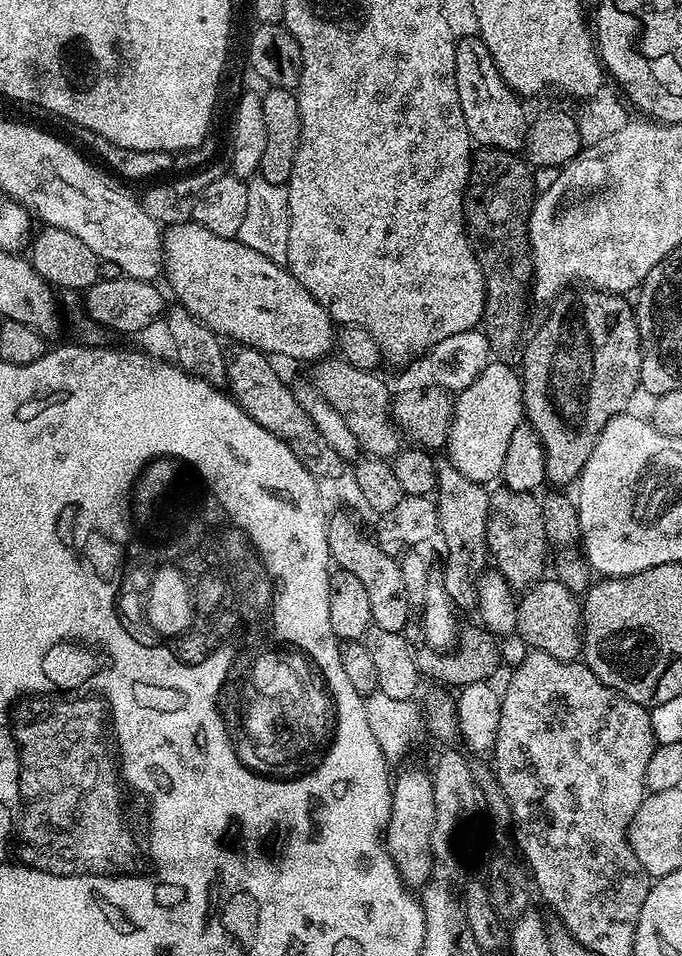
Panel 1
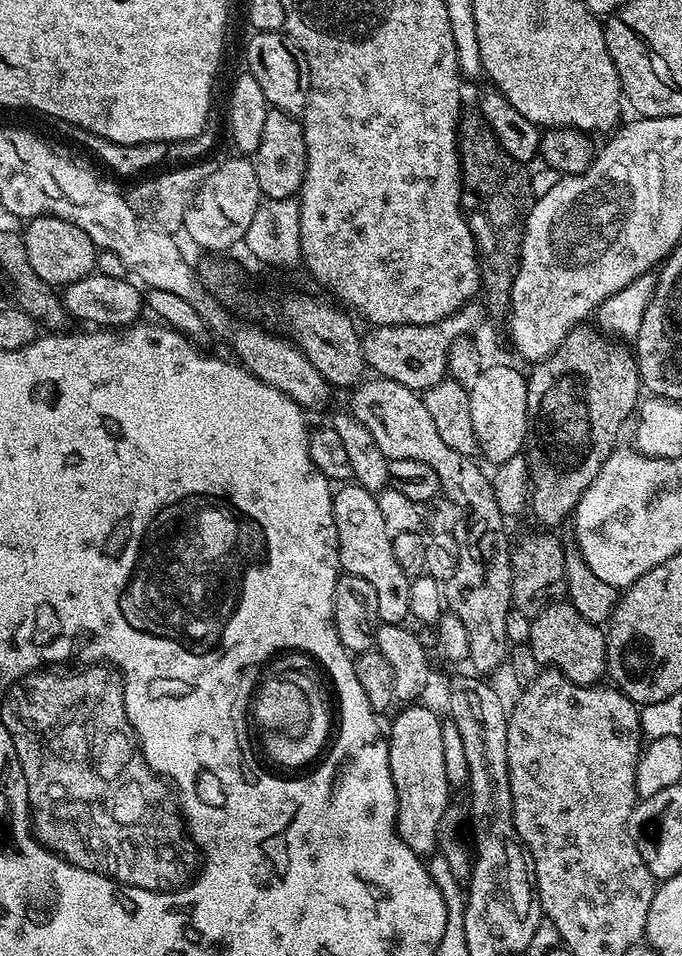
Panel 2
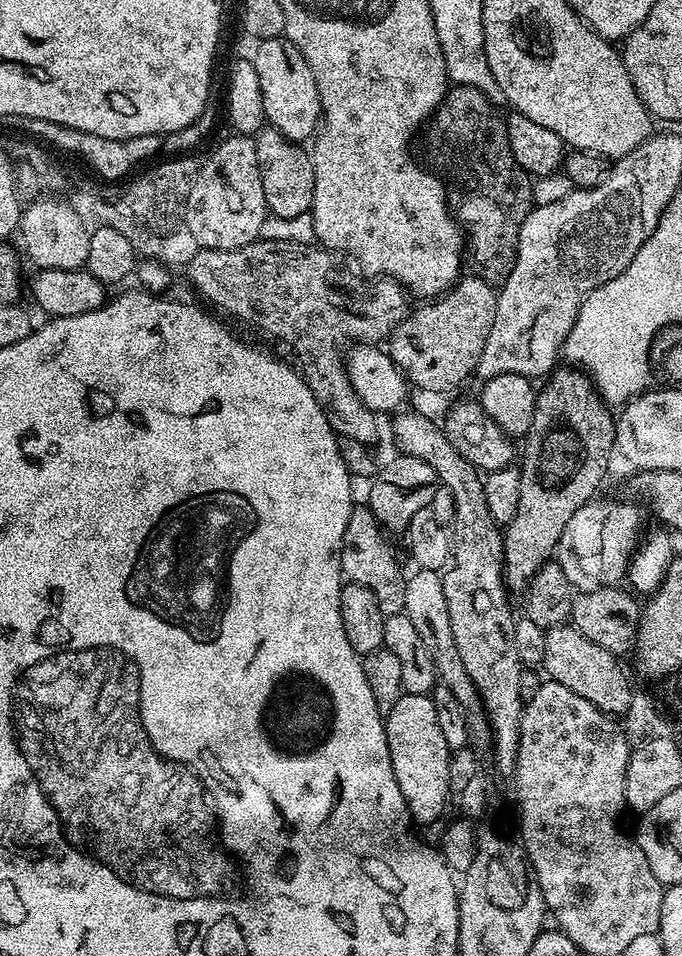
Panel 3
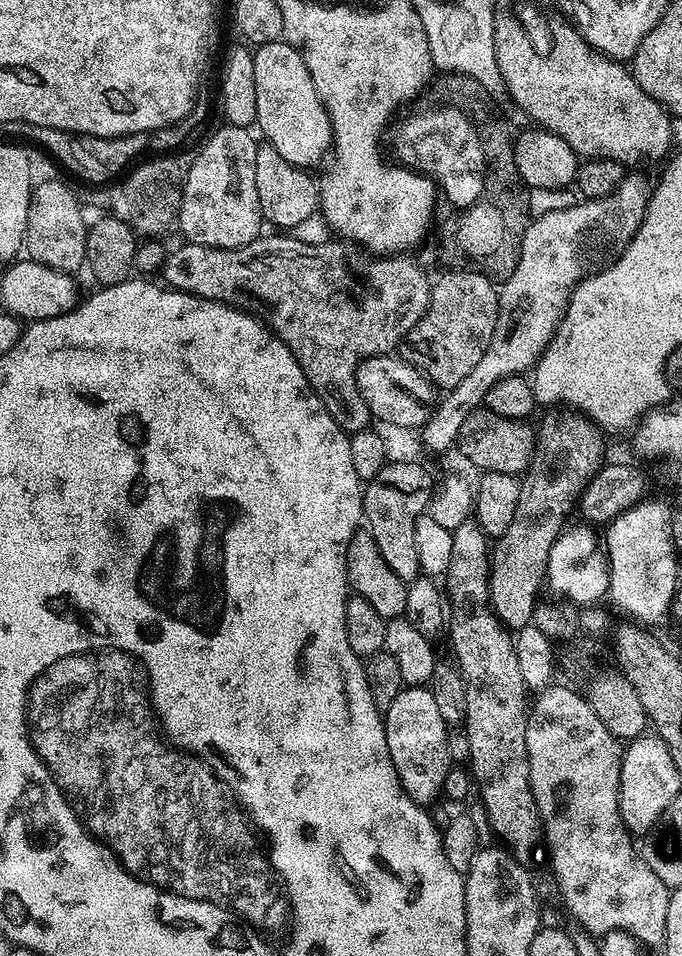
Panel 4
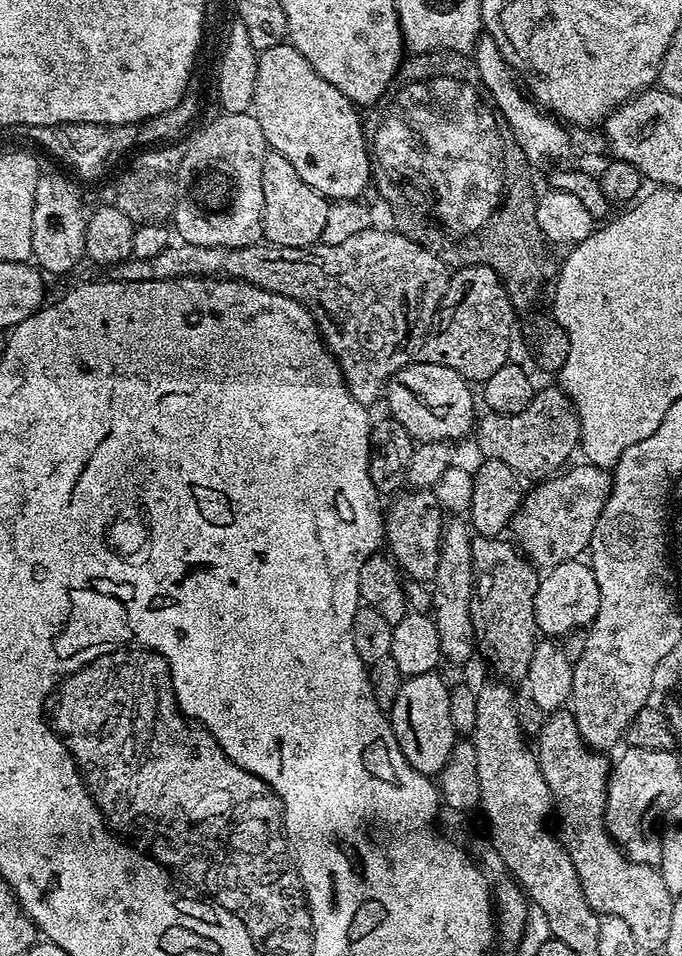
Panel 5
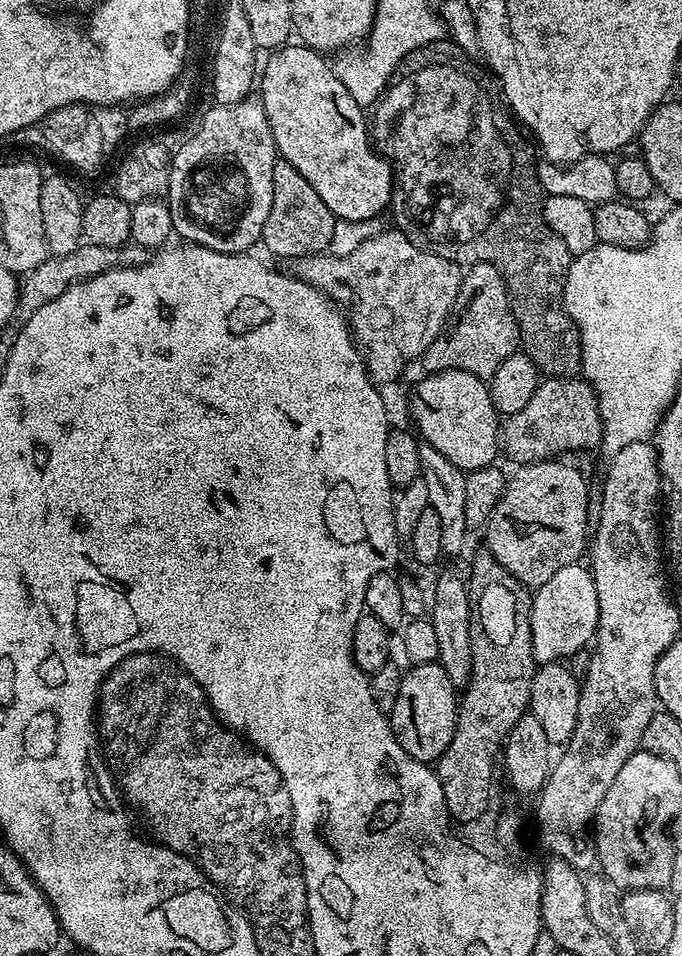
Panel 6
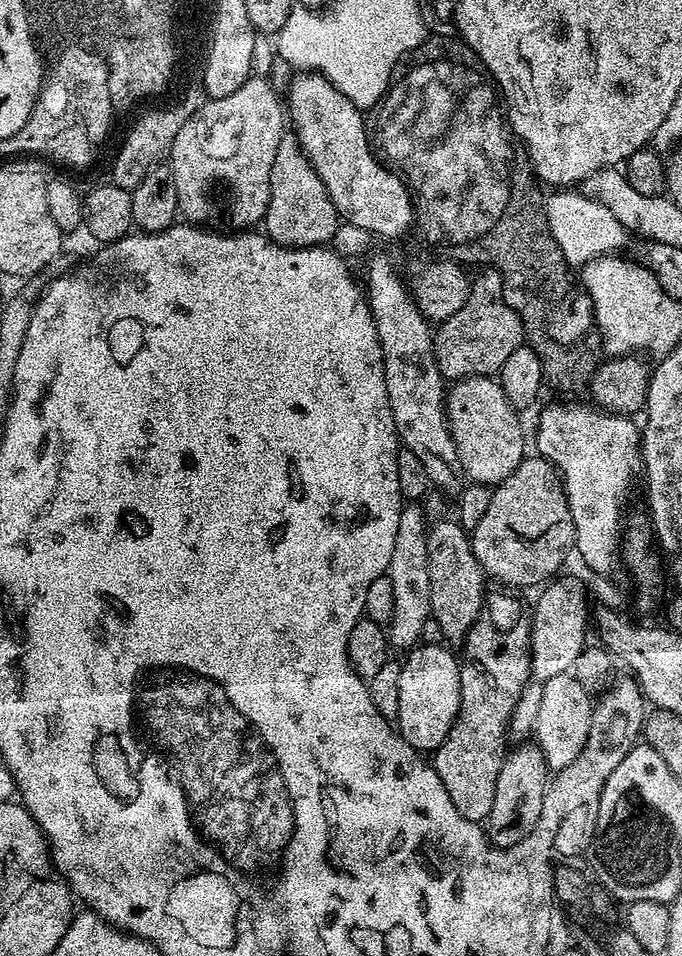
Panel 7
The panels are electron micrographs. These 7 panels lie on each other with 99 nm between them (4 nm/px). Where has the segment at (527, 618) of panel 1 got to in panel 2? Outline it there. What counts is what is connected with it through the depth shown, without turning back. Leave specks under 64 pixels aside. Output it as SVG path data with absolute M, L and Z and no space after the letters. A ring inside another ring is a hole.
M548 602L545 603L544 609L537 616L531 617L532 625L530 626L530 638L528 645L533 650L533 658L540 666L547 666L549 669L558 671L566 679L575 684L587 684L596 686L601 683L600 679L605 679L608 659L606 658L606 636L597 625L591 624L574 606L567 602Z

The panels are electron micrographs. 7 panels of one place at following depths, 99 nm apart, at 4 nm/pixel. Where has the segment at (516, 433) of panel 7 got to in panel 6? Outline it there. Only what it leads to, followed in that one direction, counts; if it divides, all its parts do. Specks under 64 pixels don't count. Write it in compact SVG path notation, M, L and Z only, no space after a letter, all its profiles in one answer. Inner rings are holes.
M466 370L433 372L423 378L417 382L408 404L419 439L434 446L438 454L446 454L466 474L489 467L498 456L501 417L490 398L487 383L479 376L466 374Z

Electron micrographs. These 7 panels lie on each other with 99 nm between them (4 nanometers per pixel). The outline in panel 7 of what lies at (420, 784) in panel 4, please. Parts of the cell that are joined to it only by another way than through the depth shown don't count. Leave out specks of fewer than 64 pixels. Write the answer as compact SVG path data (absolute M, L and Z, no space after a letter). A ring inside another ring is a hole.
M424 642L411 649L400 664L398 678L398 731L411 748L431 753L450 734L450 726L460 709L462 668L443 643Z

